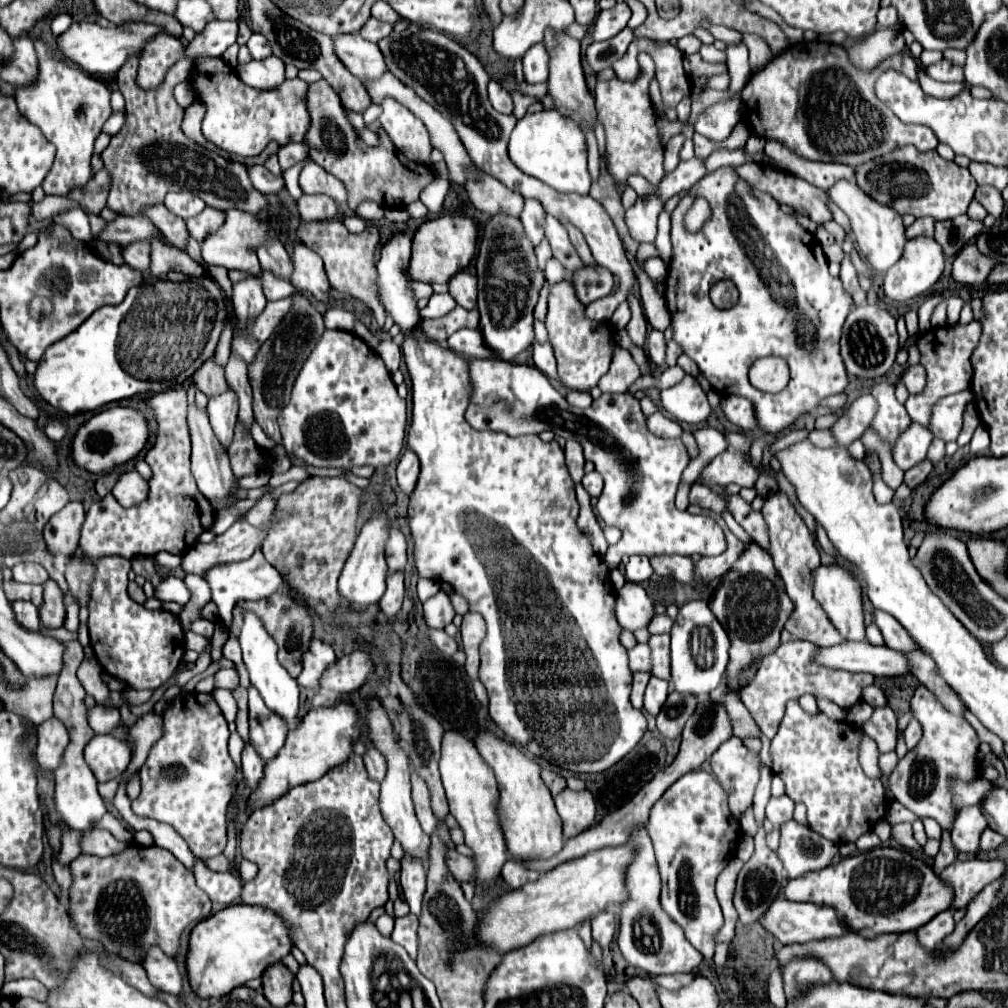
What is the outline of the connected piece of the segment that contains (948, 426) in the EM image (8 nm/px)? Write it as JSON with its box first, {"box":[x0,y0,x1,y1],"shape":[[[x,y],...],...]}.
{"box":[927,389,973,443],"shape":[[[967,389],[957,395],[943,397],[933,405],[931,421],[927,425],[927,429],[933,433],[933,439],[943,439],[945,443],[957,439],[963,423],[963,409],[971,401],[971,397],[973,395]]]}

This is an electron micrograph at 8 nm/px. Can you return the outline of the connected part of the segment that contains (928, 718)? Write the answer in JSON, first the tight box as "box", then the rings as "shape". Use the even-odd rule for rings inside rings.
{"box":[889,685,979,829],"shape":[[[919,685],[915,689],[915,695],[911,699],[911,713],[921,723],[923,737],[917,747],[911,749],[897,763],[889,777],[889,787],[895,799],[903,807],[913,811],[919,819],[931,817],[943,829],[949,829],[955,821],[955,811],[949,793],[949,777],[959,777],[963,781],[973,781],[977,777],[979,737],[963,717],[949,713],[941,703],[937,703],[937,697],[925,685]]]}

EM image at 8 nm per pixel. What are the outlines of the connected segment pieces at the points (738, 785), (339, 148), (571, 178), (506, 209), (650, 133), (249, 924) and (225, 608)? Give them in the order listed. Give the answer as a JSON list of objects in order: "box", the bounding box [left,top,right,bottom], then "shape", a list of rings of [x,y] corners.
[{"box":[711,737,759,819],"shape":[[[731,737],[721,743],[711,759],[711,769],[729,797],[729,809],[733,817],[739,819],[753,803],[753,791],[759,781],[759,757],[755,751],[749,751],[739,737]]]},{"box":[303,79,435,209],"shape":[[[325,79],[309,85],[307,111],[311,117],[311,125],[305,133],[303,143],[309,145],[309,157],[325,171],[329,171],[331,175],[335,175],[339,181],[345,183],[351,209],[355,209],[363,199],[373,199],[383,207],[405,207],[417,201],[421,189],[435,179],[435,173],[427,165],[413,161],[413,171],[405,167],[397,155],[397,149],[393,147],[383,129],[379,129],[381,145],[367,147],[361,141],[361,137],[355,135],[355,129],[349,123],[337,93],[331,89],[331,85]]]},{"box":[509,109,591,195],"shape":[[[543,109],[533,115],[525,115],[517,121],[517,127],[509,139],[509,159],[527,175],[537,177],[559,193],[579,193],[587,195],[591,187],[591,177],[587,171],[587,151],[585,135],[575,127],[565,115],[555,109]]]},{"box":[465,173,523,217],"shape":[[[481,173],[483,177],[479,181],[465,183],[465,191],[469,201],[489,217],[495,217],[499,213],[519,217],[523,209],[523,199],[509,191],[505,185],[501,185],[497,179]]]},{"box":[594,53,665,185],"shape":[[[647,53],[639,55],[641,73],[635,81],[597,81],[594,90],[595,105],[599,113],[599,121],[605,129],[607,137],[607,165],[617,183],[627,183],[627,177],[639,173],[649,183],[657,185],[665,175],[663,169],[663,149],[657,141],[655,127],[655,111],[649,99],[649,81],[655,75],[655,65]]]},{"box":[187,905,295,997],"shape":[[[229,905],[209,919],[197,923],[191,931],[187,953],[191,987],[201,997],[227,995],[233,987],[261,977],[269,965],[279,963],[291,953],[293,947],[295,941],[291,937],[289,923],[281,919],[281,915],[275,915],[259,905]]]},{"box":[203,551,283,623],"shape":[[[259,551],[251,559],[245,559],[245,561],[233,563],[233,565],[215,565],[213,569],[209,569],[209,573],[205,573],[203,579],[209,583],[209,587],[211,587],[211,601],[217,605],[219,617],[225,623],[232,621],[233,605],[237,601],[243,601],[243,599],[257,601],[261,597],[267,599],[275,591],[281,591],[283,589],[283,577],[277,573],[277,569],[273,569],[273,565],[269,565],[263,559],[263,555]]]}]

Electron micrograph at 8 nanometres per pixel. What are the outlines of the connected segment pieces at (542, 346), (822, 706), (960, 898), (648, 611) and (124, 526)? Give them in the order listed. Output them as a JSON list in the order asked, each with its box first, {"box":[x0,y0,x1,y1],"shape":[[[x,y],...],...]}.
[{"box":[533,341,559,379],"shape":[[[533,341],[533,361],[539,371],[543,371],[549,379],[559,379],[555,369],[555,355],[551,349],[551,343],[539,343]]]},{"box":[817,699,845,721],"shape":[[[821,699],[821,701],[817,701],[817,707],[819,707],[819,711],[823,711],[827,717],[831,717],[831,719],[835,719],[835,721],[845,721],[843,709],[839,709],[833,701]]]},{"box":[941,859,1007,909],"shape":[[[955,859],[941,871],[941,879],[947,881],[955,891],[953,909],[967,907],[967,903],[977,897],[985,885],[999,879],[1005,869],[1007,867],[1001,859]]]},{"box":[615,583,653,631],"shape":[[[625,583],[617,591],[615,615],[621,627],[635,631],[645,627],[653,617],[653,603],[639,583]]]},{"box":[79,391,215,559],"shape":[[[167,391],[157,393],[149,399],[157,415],[157,441],[147,451],[145,461],[149,463],[153,477],[149,479],[149,497],[147,501],[123,509],[113,495],[107,495],[99,503],[93,503],[87,511],[79,547],[85,549],[89,557],[103,555],[121,555],[133,559],[137,555],[153,557],[159,551],[169,551],[175,555],[185,553],[195,545],[199,535],[211,529],[215,513],[211,503],[199,493],[189,465],[191,465],[191,437],[185,423],[187,413],[187,393],[185,391]]]}]

